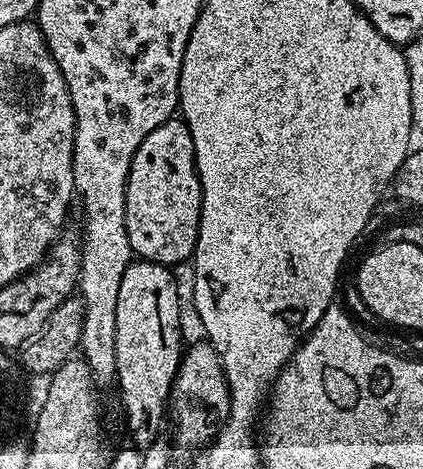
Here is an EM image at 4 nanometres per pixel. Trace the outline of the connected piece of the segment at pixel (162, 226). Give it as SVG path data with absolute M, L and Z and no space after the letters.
M171 118L163 126L159 126L155 130L151 130L151 134L147 134L147 138L143 138L143 142L139 146L139 150L135 150L133 161L129 167L129 177L125 183L125 221L127 222L127 238L131 242L134 253L142 260L149 260L152 264L164 264L166 266L174 266L173 264L181 264L192 257L195 246L197 245L197 235L199 234L199 218L201 217L201 179L197 177L197 163L195 162L195 146L191 142L191 130L186 126L184 119Z

